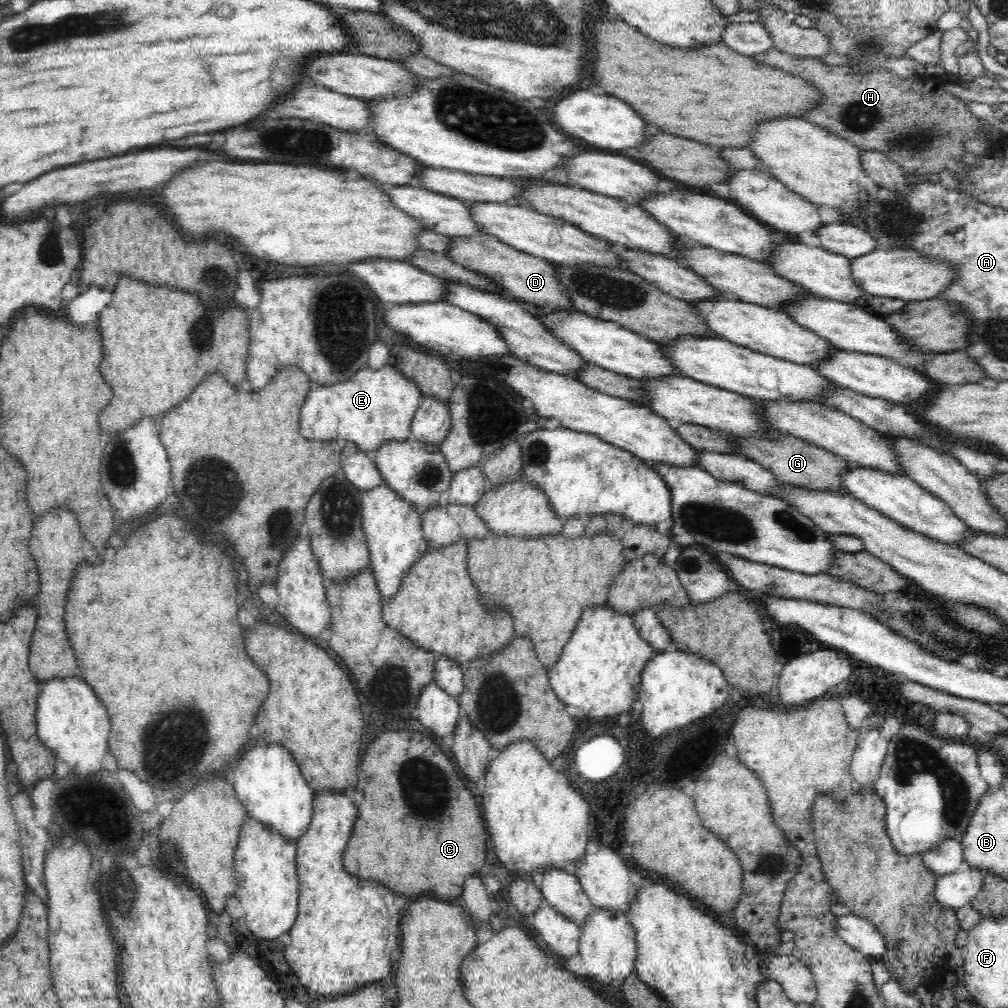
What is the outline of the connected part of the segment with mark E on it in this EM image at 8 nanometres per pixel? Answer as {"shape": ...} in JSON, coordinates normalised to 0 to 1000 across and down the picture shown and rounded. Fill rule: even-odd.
{"shape":[[[389,362],[379,367],[362,364],[337,381],[308,385],[298,409],[298,429],[313,441],[318,438],[349,438],[357,447],[370,452],[382,438],[407,435],[409,416],[418,395],[411,378]]]}

